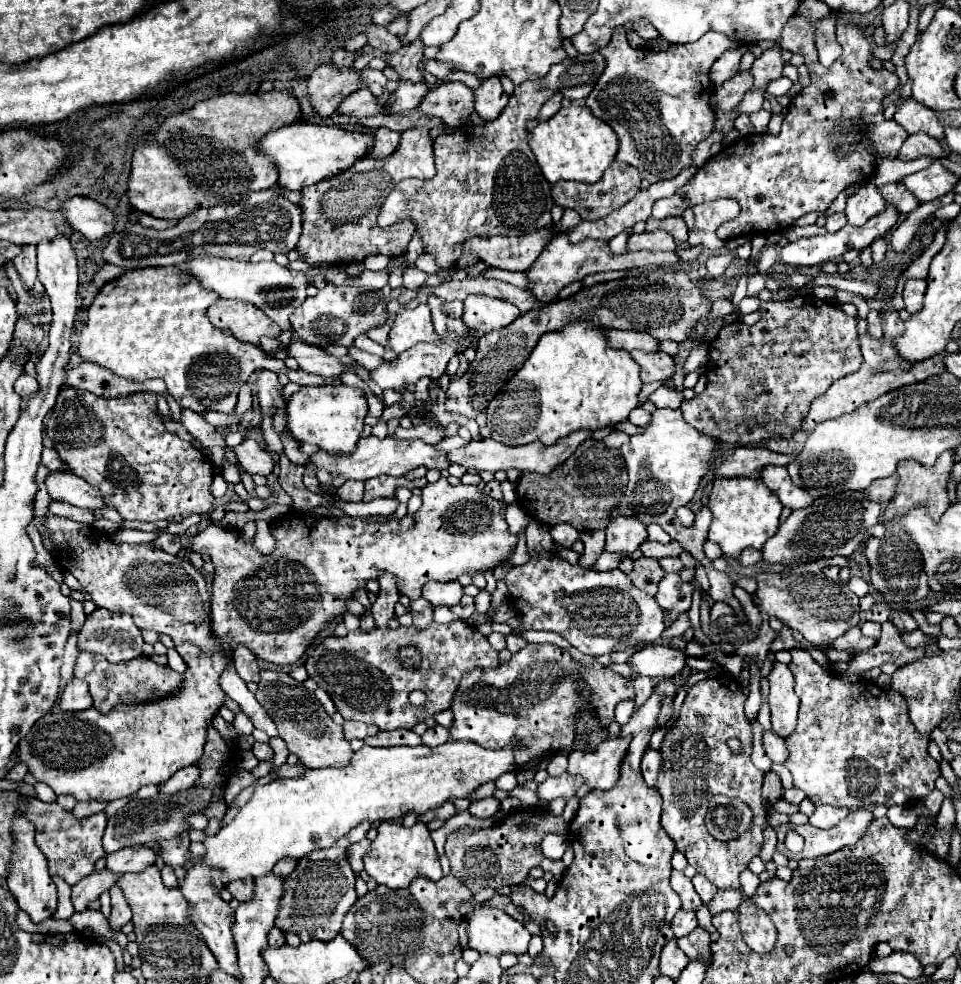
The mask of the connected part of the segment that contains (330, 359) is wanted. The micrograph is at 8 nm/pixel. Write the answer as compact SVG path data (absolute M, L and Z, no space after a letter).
M294 341L290 347L284 347L284 351L286 351L286 357L296 359L300 369L308 373L318 373L322 377L332 377L332 375L340 377L344 369L354 371L354 361L350 357L336 359L334 355L330 355L328 351L316 345Z

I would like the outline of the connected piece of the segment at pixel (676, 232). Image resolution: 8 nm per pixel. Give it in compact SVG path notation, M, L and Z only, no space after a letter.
M650 217L646 221L646 231L656 231L656 229L668 231L676 243L686 243L686 239L688 239L688 227L682 217L666 217L662 221L656 221Z

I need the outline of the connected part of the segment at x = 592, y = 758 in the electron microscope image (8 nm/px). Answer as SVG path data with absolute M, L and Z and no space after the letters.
M608 739L596 751L572 751L566 771L570 775L580 775L584 785L592 789L608 791L618 781L618 767L626 749L628 739Z

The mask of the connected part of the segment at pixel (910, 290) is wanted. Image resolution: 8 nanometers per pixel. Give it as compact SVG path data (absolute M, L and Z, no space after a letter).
M908 279L904 285L904 305L908 313L916 313L922 309L922 295L926 293L926 281L924 279Z

